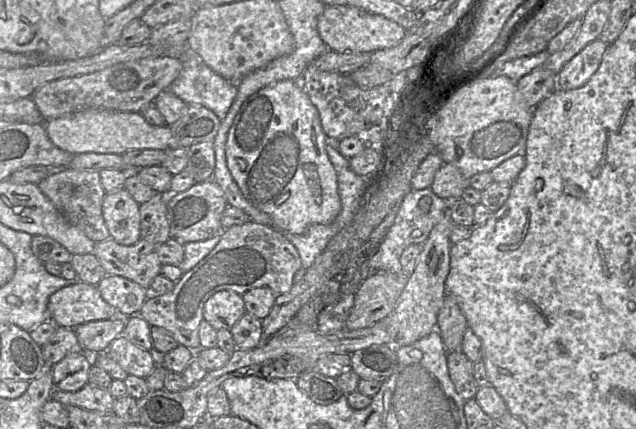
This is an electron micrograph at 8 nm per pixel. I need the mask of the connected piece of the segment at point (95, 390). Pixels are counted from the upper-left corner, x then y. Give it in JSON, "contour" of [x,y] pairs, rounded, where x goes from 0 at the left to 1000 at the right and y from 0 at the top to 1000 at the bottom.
{"contour":[[[142,893],[121,911],[97,911],[83,902],[80,928],[101,946],[119,946],[159,963],[178,963],[181,928],[167,904],[156,904]]]}

